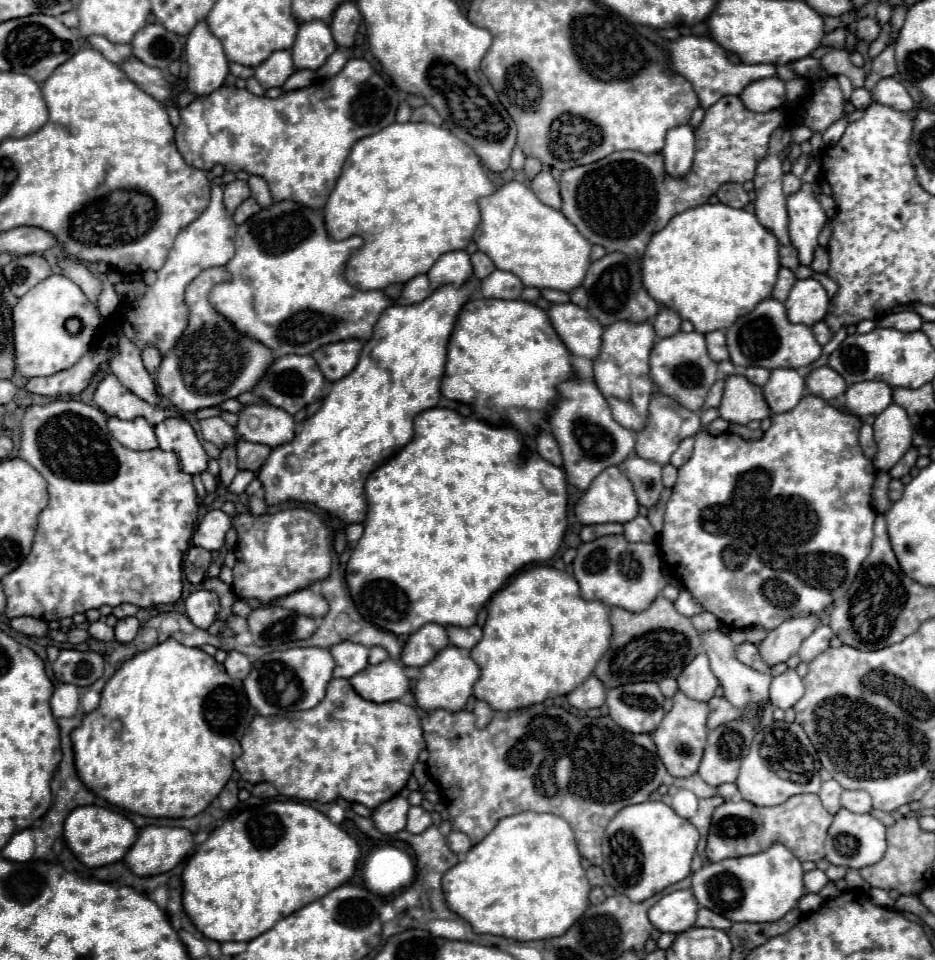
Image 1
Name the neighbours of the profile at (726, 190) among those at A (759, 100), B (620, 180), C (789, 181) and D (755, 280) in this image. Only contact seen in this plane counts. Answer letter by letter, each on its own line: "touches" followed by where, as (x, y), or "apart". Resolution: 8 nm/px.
A: apart
B: touches (727, 182)
C: apart
D: touches (732, 206)

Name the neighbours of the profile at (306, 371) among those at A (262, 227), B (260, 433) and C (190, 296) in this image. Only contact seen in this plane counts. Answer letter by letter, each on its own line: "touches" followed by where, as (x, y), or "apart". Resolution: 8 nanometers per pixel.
A: touches (293, 354)
B: touches (279, 408)
C: touches (264, 373)

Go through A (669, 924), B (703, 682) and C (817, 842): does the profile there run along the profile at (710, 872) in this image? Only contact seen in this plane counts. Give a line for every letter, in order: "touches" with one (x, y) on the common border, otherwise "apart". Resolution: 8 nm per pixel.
A: touches (695, 898)
B: apart
C: touches (760, 852)

